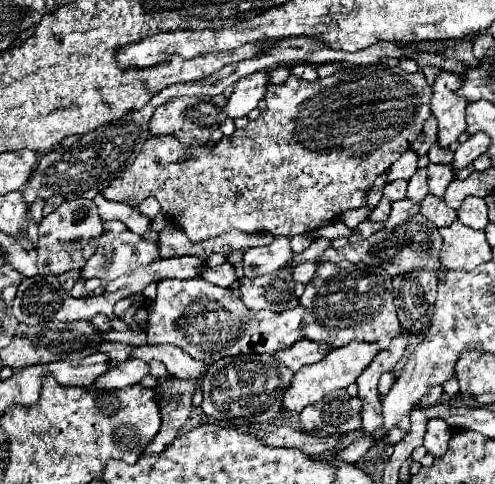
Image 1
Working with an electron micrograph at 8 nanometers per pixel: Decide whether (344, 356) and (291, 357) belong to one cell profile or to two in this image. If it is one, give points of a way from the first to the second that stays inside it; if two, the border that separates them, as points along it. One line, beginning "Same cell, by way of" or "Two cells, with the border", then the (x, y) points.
Two cells, with the border (294, 372), (299, 371), (305, 365), (312, 365), (320, 361), (332, 348)

